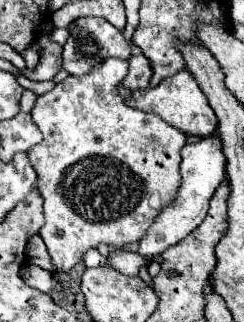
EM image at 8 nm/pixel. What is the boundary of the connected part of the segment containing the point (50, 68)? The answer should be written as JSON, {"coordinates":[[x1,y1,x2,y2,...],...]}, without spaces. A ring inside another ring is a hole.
{"coordinates":[[43,33,38,38,38,43,44,52,41,56,41,61,39,61,39,65,37,65,35,71,25,69,23,75,29,77,29,79,33,79,33,81,49,81,49,79,53,79,61,71,63,47,51,42,49,33]]}

